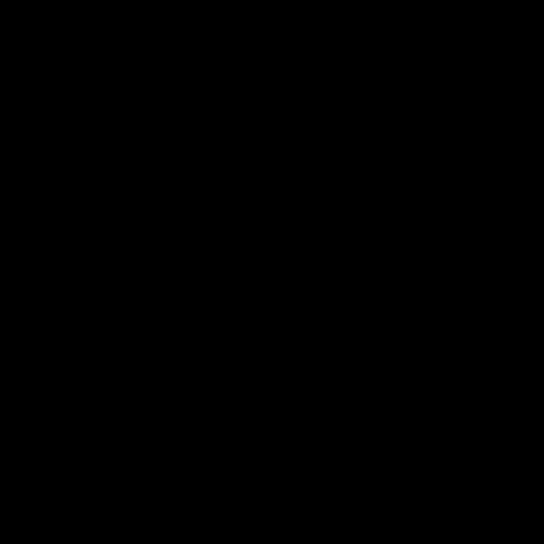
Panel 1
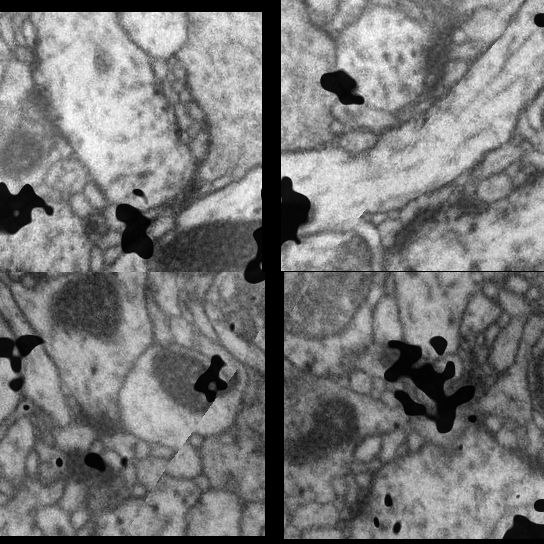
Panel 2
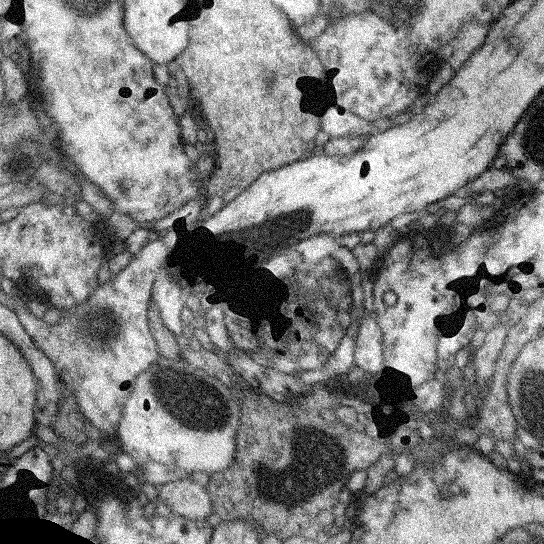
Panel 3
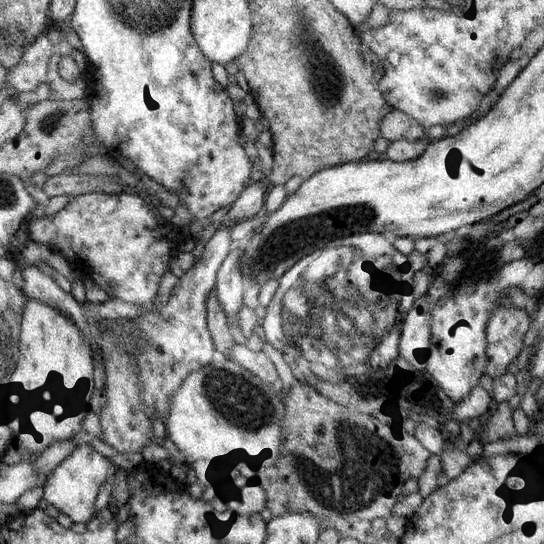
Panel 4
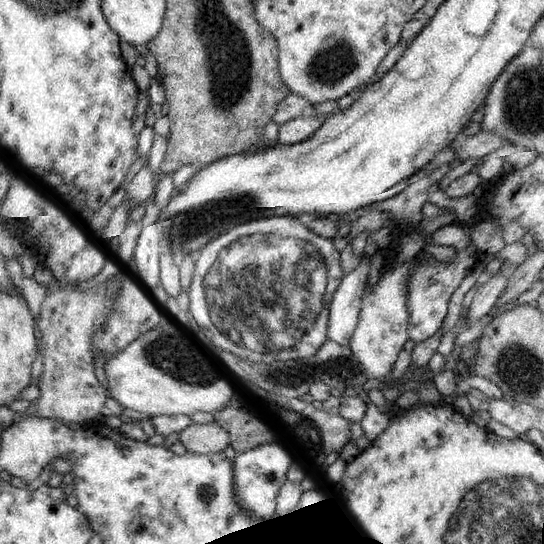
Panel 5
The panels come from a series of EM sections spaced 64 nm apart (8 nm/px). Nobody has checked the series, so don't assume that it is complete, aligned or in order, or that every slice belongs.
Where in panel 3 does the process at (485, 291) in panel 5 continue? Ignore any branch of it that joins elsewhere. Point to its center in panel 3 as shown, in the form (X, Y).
(485, 359)

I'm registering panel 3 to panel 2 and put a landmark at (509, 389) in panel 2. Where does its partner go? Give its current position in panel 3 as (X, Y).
(495, 411)

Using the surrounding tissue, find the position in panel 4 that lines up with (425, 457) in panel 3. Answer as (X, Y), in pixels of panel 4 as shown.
(474, 467)

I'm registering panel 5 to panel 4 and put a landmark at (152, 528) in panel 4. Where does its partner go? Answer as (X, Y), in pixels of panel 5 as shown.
(107, 481)

